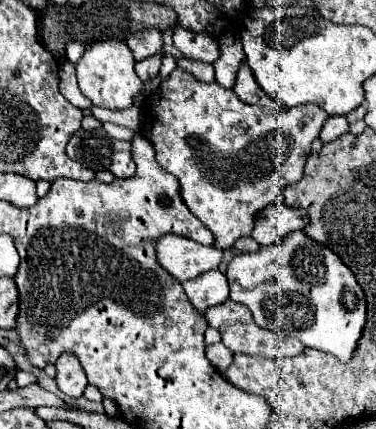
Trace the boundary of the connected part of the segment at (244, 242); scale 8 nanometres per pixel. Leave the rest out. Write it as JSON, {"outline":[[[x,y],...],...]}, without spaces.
{"outline":[[[240,237],[240,239],[236,239],[234,249],[238,249],[240,253],[256,253],[260,249],[260,245],[252,237]]]}

